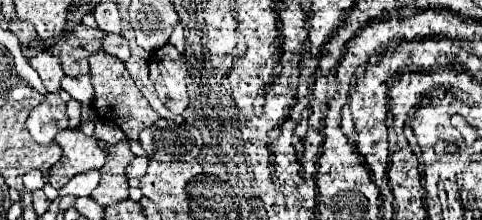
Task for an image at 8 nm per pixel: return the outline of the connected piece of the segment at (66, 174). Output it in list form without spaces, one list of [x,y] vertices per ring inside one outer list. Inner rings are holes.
[[[61,130],[55,136],[55,144],[63,148],[63,158],[49,170],[47,180],[57,190],[73,176],[87,170],[99,170],[105,164],[107,156],[103,150],[99,150],[97,140],[79,130]]]

